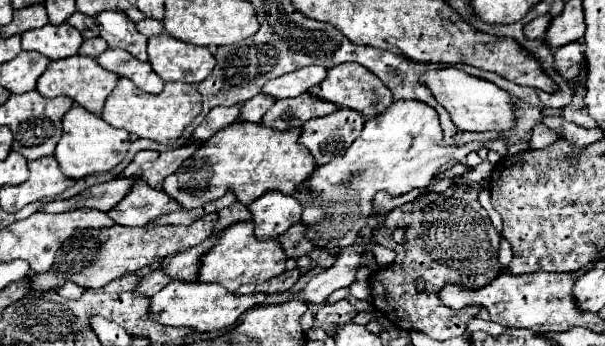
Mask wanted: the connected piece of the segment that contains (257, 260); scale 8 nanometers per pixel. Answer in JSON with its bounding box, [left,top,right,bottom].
[199,221,285,291]

